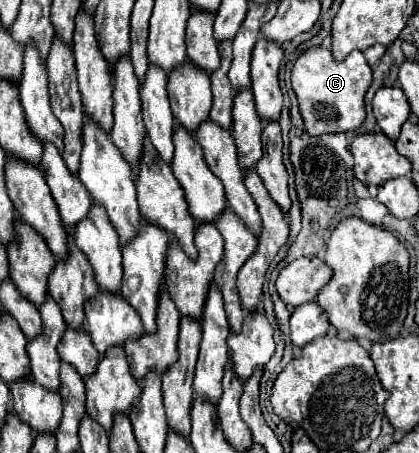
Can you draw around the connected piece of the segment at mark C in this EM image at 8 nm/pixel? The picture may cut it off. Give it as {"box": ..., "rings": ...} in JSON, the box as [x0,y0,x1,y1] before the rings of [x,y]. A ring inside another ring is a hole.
{"box":[291,48,371,136],"rings":[[[309,48],[303,52],[293,70],[291,86],[299,100],[299,110],[303,116],[305,130],[311,136],[353,132],[365,120],[365,92],[371,86],[371,68],[363,52],[353,50],[345,60],[337,62],[327,48]]]}

